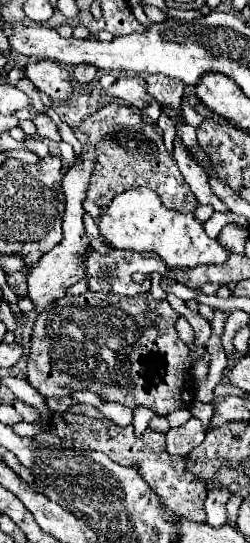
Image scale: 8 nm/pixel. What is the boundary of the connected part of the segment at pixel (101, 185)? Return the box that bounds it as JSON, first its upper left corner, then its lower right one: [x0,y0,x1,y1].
[76,102,196,212]

